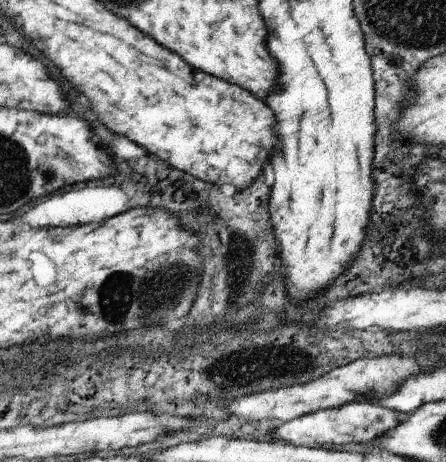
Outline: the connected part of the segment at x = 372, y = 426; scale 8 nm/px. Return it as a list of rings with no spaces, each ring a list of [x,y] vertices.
[[[361,402],[348,403],[335,409],[319,410],[289,421],[274,429],[271,436],[284,442],[291,442],[296,446],[314,446],[314,444],[332,444],[332,446],[344,446],[355,442],[356,444],[376,441],[388,431],[396,428],[410,415],[392,411],[380,403]]]

